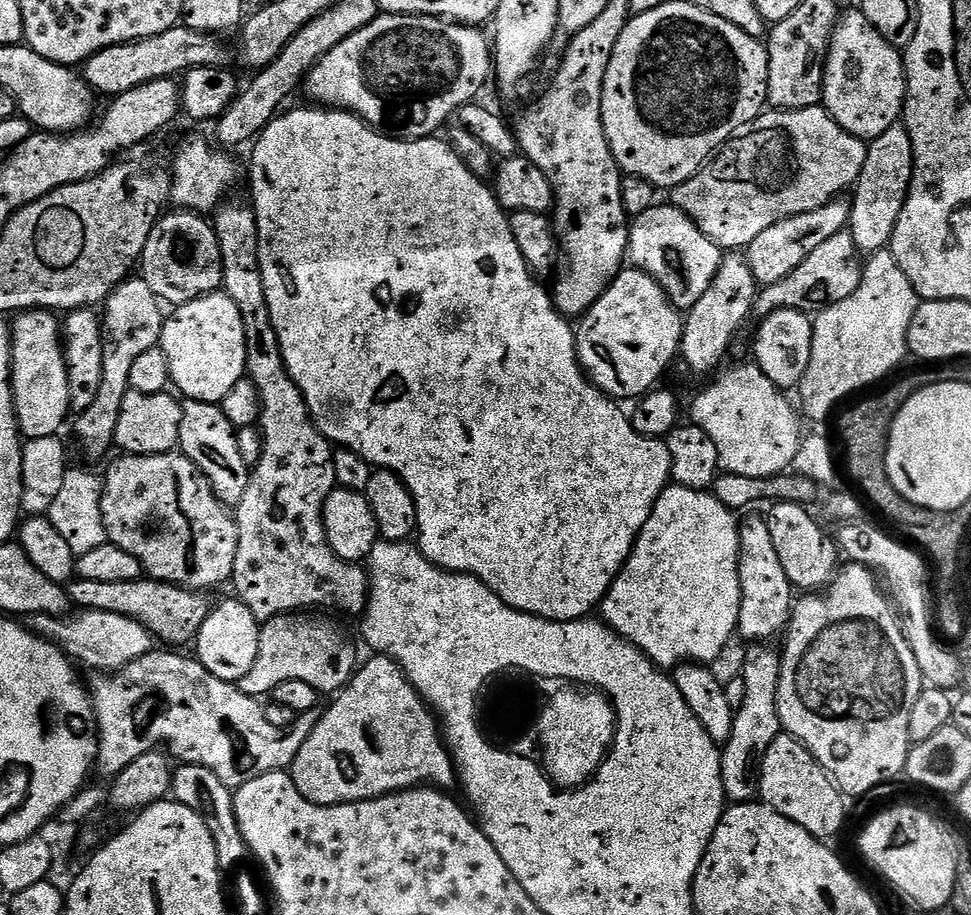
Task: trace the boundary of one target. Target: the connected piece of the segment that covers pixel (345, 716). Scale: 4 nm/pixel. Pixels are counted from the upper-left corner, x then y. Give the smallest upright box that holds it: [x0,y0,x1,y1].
[290,654,458,804]

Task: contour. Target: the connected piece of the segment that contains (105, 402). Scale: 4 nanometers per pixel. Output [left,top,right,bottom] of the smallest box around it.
[75,278,166,454]

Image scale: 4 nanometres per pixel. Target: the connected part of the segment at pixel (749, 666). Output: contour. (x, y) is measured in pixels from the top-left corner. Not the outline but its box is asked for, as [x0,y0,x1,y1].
[720,646,782,802]

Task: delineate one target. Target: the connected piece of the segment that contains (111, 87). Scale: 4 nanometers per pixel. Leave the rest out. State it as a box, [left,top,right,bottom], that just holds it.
[82,26,225,98]

